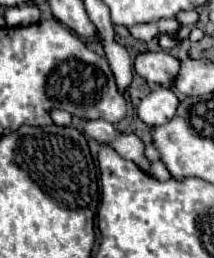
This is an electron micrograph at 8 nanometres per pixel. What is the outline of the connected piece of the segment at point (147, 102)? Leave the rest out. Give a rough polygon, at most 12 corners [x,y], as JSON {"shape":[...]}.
{"shape":[[158,88],[140,100],[138,118],[150,128],[176,114],[178,98]]}

